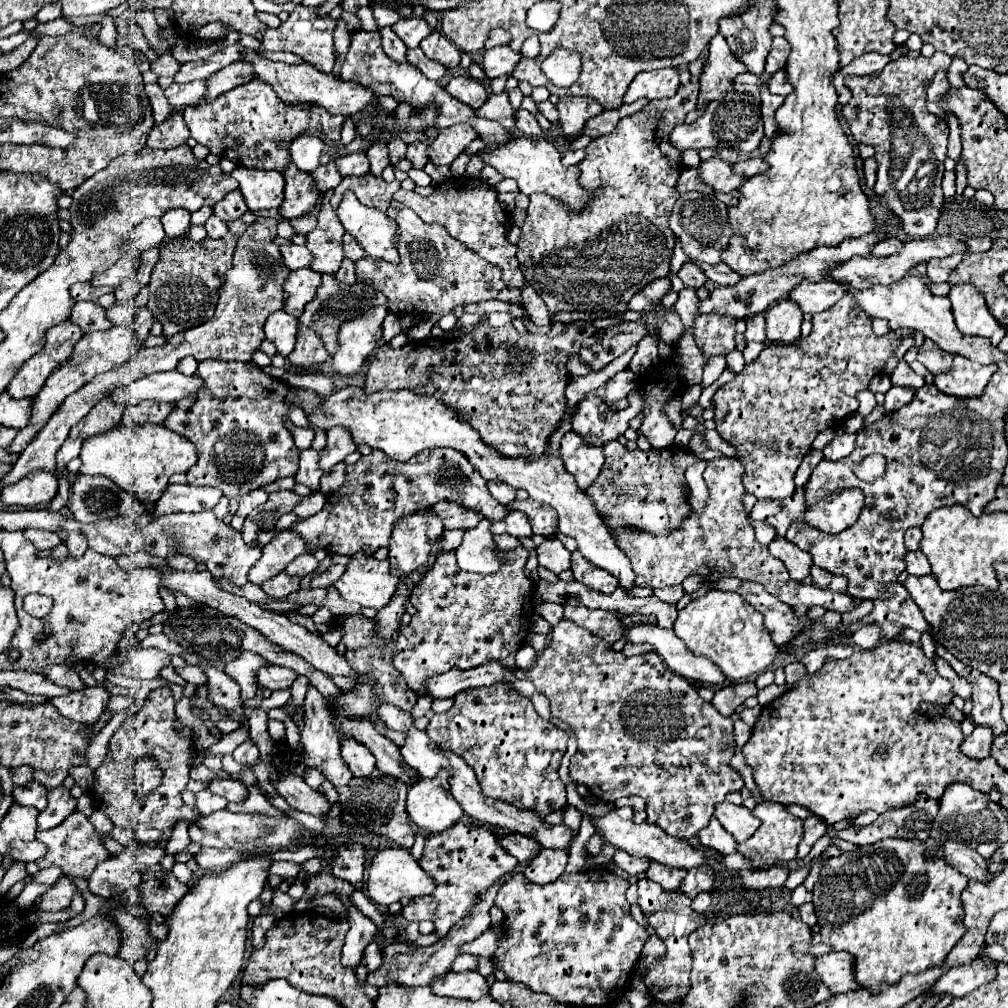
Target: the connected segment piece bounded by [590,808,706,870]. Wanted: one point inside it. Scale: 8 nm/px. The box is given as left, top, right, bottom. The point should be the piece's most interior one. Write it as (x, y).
(647, 840)

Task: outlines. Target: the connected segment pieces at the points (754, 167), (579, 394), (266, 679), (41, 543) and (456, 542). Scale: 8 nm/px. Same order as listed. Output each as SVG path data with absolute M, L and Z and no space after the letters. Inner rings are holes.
M750 158L750 160L742 160L742 162L736 162L734 164L734 172L744 174L746 178L756 176L756 174L762 174L766 170L768 170L768 164L762 158Z
M636 346L628 348L628 352L626 352L624 356L616 358L612 364L608 364L608 366L606 366L604 370L600 370L600 372L590 372L588 376L574 376L574 378L570 380L570 384L568 384L568 388L566 388L566 412L568 412L570 416L574 416L576 404L580 404L580 400L584 400L584 396L586 396L588 392L592 392L592 390L596 390L598 386L606 384L606 380L610 380L616 372L626 370L628 364L630 364L630 360L632 360L632 356L634 356L634 352L636 352Z
M262 666L258 670L258 684L262 688L268 688L268 690L286 690L286 688L292 688L294 680L298 678L296 672L288 670L288 668L282 668L282 666Z
M30 528L30 530L24 532L24 536L36 546L36 550L52 550L62 542L54 532L48 532L48 530Z
M445 530L441 542L440 552L456 549L462 542L463 530Z

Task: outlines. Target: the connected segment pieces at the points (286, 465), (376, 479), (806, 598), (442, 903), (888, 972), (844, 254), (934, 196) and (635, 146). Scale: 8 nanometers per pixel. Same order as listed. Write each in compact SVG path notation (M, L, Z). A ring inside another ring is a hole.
M204 360L198 364L194 376L204 380L204 388L196 392L196 396L188 396L174 404L174 410L164 420L164 426L186 440L190 440L196 448L198 462L186 472L188 484L194 486L216 486L228 498L240 498L256 488L262 488L270 482L276 482L286 476L294 476L298 472L298 456L290 430L284 426L284 418L290 412L290 406L302 408L306 414L320 404L320 396L312 390L296 390L282 380L276 380L264 374L254 362L224 362L224 360Z
M372 450L372 454L362 456L356 464L346 466L346 482L328 496L326 506L318 514L294 522L288 526L288 530L300 534L302 540L308 542L310 554L322 548L328 554L354 556L356 552L364 552L366 556L372 556L378 548L388 548L390 532L398 518L440 500L474 508L492 522L502 520L508 514L508 508L488 492L486 480L480 476L480 472L476 472L468 458L458 450L424 450L404 464L388 460L388 456L384 456L380 450Z
M714 458L708 462L704 470L704 482L708 486L708 500L702 512L690 510L684 516L680 528L668 532L666 536L656 536L636 528L608 528L610 536L616 540L616 546L630 558L632 570L636 572L636 586L638 588L666 588L682 584L686 576L700 574L706 582L716 582L726 576L734 576L740 580L752 580L762 584L772 596L782 600L788 606L824 606L826 610L834 612L848 612L854 608L854 598L848 594L820 590L812 584L794 582L788 576L782 560L770 556L768 548L756 542L754 530L750 526L748 512L742 506L742 496L746 494L742 486L744 466L738 458Z
M458 822L450 830L426 838L424 852L418 864L434 878L436 890L430 896L420 896L410 904L406 904L402 908L402 916L408 922L422 922L422 920L434 922L436 934L440 934L442 938L458 920L462 920L468 914L468 908L474 904L476 896L484 892L488 886L496 884L496 880L502 874L514 870L518 862L514 856L502 850L498 838L490 830Z
M884 838L876 844L866 844L866 846L858 846L856 850L852 852L842 852L840 856L836 858L830 858L822 868L820 868L820 878L818 882L814 884L814 908L816 908L816 916L818 916L818 924L822 928L820 936L822 936L822 942L828 942L834 946L834 950L844 950L844 952L850 952L852 956L856 956L856 968L854 968L854 974L856 974L856 980L862 988L868 988L872 990L874 994L878 992L880 984L888 982L888 984L896 984L904 974L920 974L932 966L940 966L944 960L946 960L946 954L954 948L954 944L964 936L966 932L966 926L964 926L964 906L960 902L960 894L962 890L968 886L968 878L962 876L960 872L956 872L950 864L946 864L944 860L944 844L936 838L928 838L926 842L922 840L904 840L904 838Z
M864 234L864 236L858 236L858 238L848 238L844 240L840 246L820 246L820 248L814 248L810 252L802 252L800 256L792 258L790 262L782 264L780 268L776 270L764 270L764 272L758 272L758 274L752 274L748 278L742 278L738 284L734 286L724 286L724 288L716 288L708 300L702 300L700 302L700 314L728 314L728 316L740 316L740 318L748 318L748 316L754 316L758 312L764 312L768 306L772 306L774 302L780 302L784 298L788 298L788 292L792 288L796 288L796 284L800 284L802 280L810 280L810 282L818 282L818 280L824 280L828 278L828 270L834 268L836 264L842 264L844 260L850 260L852 256L868 256L874 248L874 244L884 238L882 234Z
M936 52L934 56L924 58L898 58L891 60L884 66L882 72L876 72L872 76L846 76L844 84L850 88L852 98L848 104L842 106L842 116L850 124L850 134L854 140L872 144L878 162L878 180L874 186L876 198L882 202L884 208L888 208L894 216L898 216L900 226L904 234L912 240L916 238L928 238L938 222L940 208L944 204L942 194L942 174L944 174L944 160L946 160L946 146L948 146L948 126L944 120L936 118L926 110L926 86L932 82L932 76L938 68L950 66L952 58L944 52Z
M698 58L688 64L692 80L680 86L678 92L668 100L658 100L656 104L646 104L644 110L636 112L632 120L620 120L618 128L608 136L594 138L586 148L586 158L578 164L580 184L584 188L602 188L600 196L594 196L588 206L580 212L570 212L562 200L548 194L532 194L530 206L526 210L526 222L522 226L522 236L518 242L518 260L524 280L536 288L548 306L550 314L560 310L566 312L600 312L616 306L618 302L628 302L640 288L656 278L664 278L670 272L670 258L674 254L674 234L668 226L672 206L678 200L676 180L682 172L680 166L670 166L668 156L660 150L660 142L674 130L674 126L684 124L690 110L696 108L698 80L704 70L706 60Z

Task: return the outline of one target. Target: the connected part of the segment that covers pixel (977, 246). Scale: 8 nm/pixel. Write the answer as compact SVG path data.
M984 236L984 238L964 238L962 242L968 244L968 252L964 252L964 254L970 254L970 252L986 252L992 246L992 238L988 238L988 236Z

